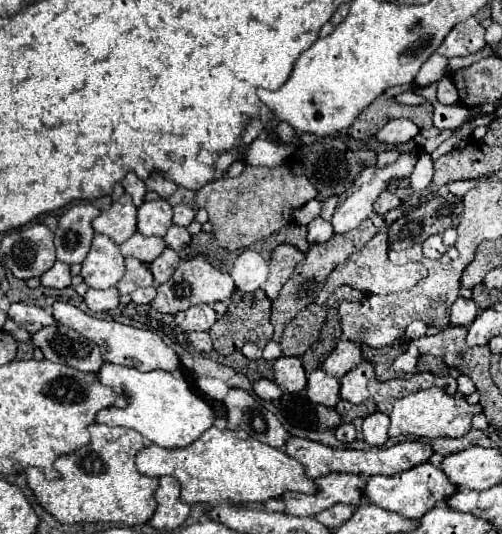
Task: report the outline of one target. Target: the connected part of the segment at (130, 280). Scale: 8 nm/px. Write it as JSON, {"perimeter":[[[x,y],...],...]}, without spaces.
{"perimeter":[[[128,257],[126,259],[126,273],[118,283],[118,291],[120,291],[120,295],[126,295],[126,293],[136,291],[138,287],[152,285],[152,281],[154,279],[152,279],[150,269],[142,261],[136,261],[134,257]]]}

